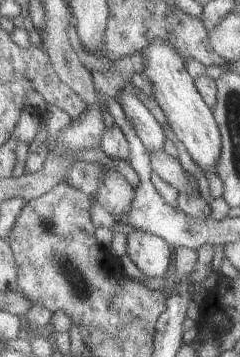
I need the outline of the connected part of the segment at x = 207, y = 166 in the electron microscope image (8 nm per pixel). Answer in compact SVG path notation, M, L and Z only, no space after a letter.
M154 40L143 52L146 54L144 73L152 80L155 100L163 110L169 126L184 144L193 162L202 171L216 174L223 148L221 128L218 127L213 108L205 102L194 79L186 72L186 58L166 40Z

